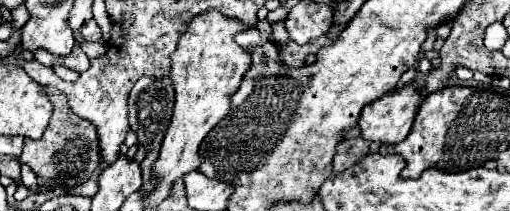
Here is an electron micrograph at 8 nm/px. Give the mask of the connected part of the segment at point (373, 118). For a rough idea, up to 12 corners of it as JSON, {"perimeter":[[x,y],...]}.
{"perimeter":[[419,86],[389,92],[363,108],[361,136],[399,144],[421,100]]}

